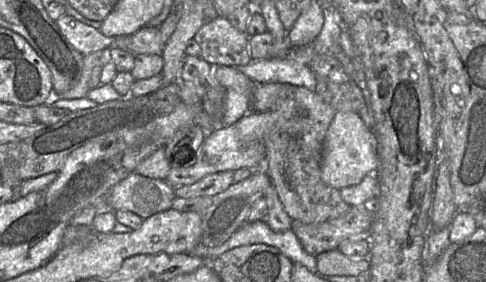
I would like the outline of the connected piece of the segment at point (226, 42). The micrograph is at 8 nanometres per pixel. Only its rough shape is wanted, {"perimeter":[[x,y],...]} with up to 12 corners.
{"perimeter":[[226,17],[194,36],[200,58],[237,67],[252,61],[250,37]]}

